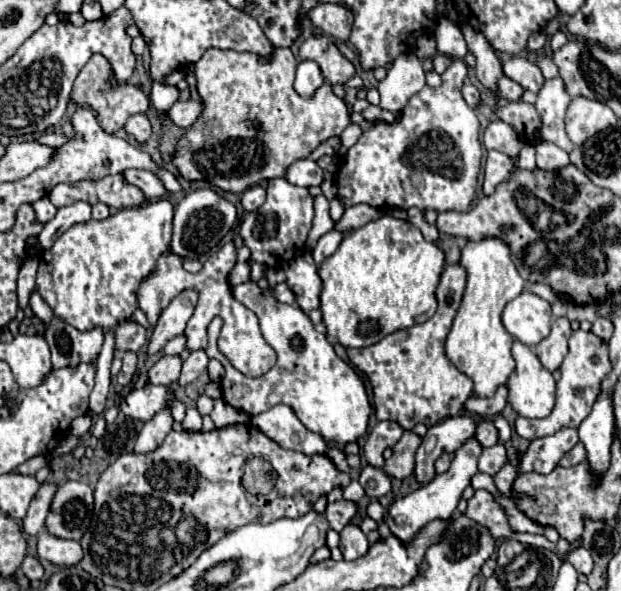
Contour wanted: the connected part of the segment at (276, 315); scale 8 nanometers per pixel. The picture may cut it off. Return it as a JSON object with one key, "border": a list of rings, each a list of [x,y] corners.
{"border":[[[251,280],[233,286],[233,294],[259,318],[263,338],[277,352],[277,364],[259,378],[247,378],[239,370],[235,370],[217,348],[217,338],[223,320],[215,316],[207,326],[209,348],[205,352],[209,354],[209,358],[217,358],[225,366],[225,378],[221,380],[221,392],[225,402],[251,416],[265,412],[275,404],[287,404],[307,430],[323,436],[327,442],[349,444],[365,436],[371,414],[371,404],[365,386],[355,374],[355,370],[335,354],[325,334],[315,330],[309,316],[299,306],[275,300],[271,290],[261,290]]]}

